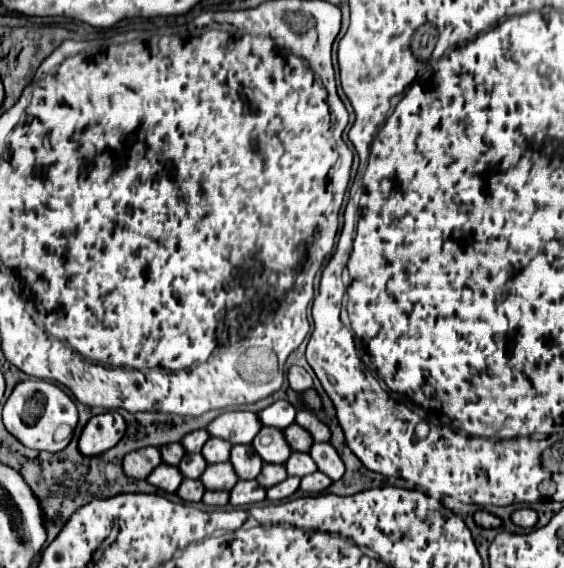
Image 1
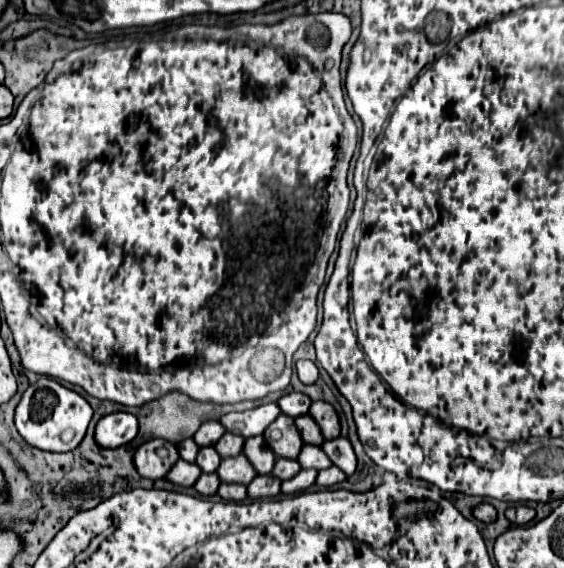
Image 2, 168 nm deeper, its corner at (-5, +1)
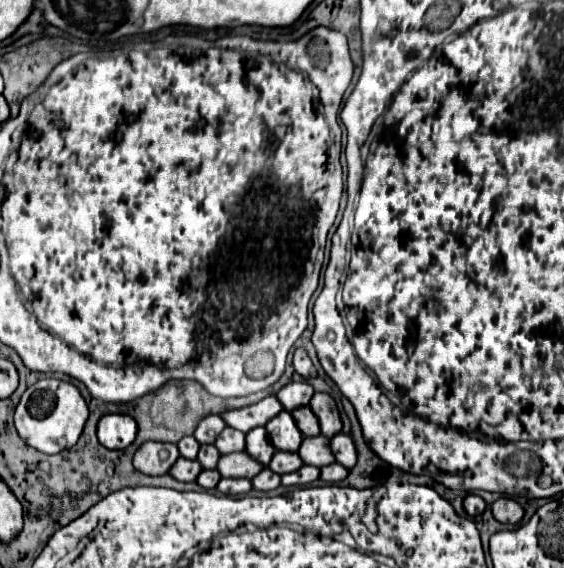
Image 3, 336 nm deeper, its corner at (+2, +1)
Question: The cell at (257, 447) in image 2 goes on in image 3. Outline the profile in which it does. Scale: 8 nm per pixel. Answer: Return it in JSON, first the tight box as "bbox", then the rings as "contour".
{"bbox":[247,426,275,466],"contour":[[[259,426],[247,434],[247,454],[259,458],[259,462],[265,466],[271,462],[271,456],[275,454],[275,446],[271,444],[269,434],[263,426]]]}

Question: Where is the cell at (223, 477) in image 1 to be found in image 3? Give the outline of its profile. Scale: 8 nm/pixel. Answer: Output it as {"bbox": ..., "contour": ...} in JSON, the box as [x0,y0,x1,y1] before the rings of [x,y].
{"bbox":[217,452,265,478],"contour":[[[237,452],[237,454],[225,454],[219,458],[217,470],[221,472],[223,478],[253,478],[257,476],[265,466],[251,458],[247,452]]]}

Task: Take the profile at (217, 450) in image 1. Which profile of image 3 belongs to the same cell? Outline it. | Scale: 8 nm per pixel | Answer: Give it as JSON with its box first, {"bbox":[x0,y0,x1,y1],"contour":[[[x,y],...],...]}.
{"bbox":[215,426,245,454],"contour":[[[227,426],[227,428],[219,434],[215,446],[219,448],[221,454],[241,452],[241,450],[245,450],[245,434],[239,432],[239,430],[235,430],[235,428],[229,428],[229,426]]]}

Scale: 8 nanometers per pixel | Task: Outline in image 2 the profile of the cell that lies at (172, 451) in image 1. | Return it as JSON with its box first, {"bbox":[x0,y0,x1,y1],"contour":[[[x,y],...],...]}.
{"bbox":[178,438,198,462],"contour":[[[190,438],[190,440],[184,440],[178,444],[178,452],[180,452],[180,458],[186,460],[186,462],[194,462],[196,460],[196,454],[198,454],[198,446],[196,442]]]}

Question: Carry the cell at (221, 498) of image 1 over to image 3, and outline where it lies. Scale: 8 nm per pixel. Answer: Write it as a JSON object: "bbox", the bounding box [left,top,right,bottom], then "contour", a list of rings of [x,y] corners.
{"bbox":[217,478,253,494],"contour":[[[223,478],[219,484],[217,484],[217,490],[223,492],[223,494],[247,494],[253,490],[253,484],[251,480],[247,478]]]}

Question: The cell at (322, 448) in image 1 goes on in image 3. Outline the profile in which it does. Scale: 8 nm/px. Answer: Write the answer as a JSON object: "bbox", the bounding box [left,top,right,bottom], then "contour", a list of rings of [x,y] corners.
{"bbox":[331,434,357,468],"contour":[[[339,434],[331,438],[331,448],[333,454],[337,458],[339,464],[343,464],[345,468],[353,468],[357,462],[357,450],[355,450],[355,442],[351,436],[347,434]]]}

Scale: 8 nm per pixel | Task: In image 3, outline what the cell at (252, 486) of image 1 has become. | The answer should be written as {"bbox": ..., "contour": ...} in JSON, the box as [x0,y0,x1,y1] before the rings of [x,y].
{"bbox":[251,468,281,492],"contour":[[[263,468],[263,472],[259,472],[259,476],[255,476],[251,482],[253,482],[255,490],[269,492],[269,490],[275,490],[281,484],[281,476],[271,472],[269,468]]]}

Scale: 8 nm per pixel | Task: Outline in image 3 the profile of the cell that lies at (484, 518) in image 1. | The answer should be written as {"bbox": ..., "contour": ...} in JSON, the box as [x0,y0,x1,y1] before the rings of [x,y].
{"bbox":[463,494,485,516],"contour":[[[469,494],[465,500],[463,500],[463,506],[465,506],[465,510],[467,510],[467,514],[469,516],[479,516],[479,514],[483,514],[483,510],[485,510],[485,500],[481,498],[481,496],[477,496],[477,494]]]}

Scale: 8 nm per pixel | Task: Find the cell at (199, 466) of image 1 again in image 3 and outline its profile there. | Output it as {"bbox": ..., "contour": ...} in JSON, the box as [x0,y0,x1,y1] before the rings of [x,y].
{"bbox":[197,446,219,468],"contour":[[[201,446],[201,450],[199,450],[199,456],[197,456],[197,460],[203,464],[203,468],[215,468],[217,466],[217,460],[219,460],[219,450],[215,448],[215,446]]]}

